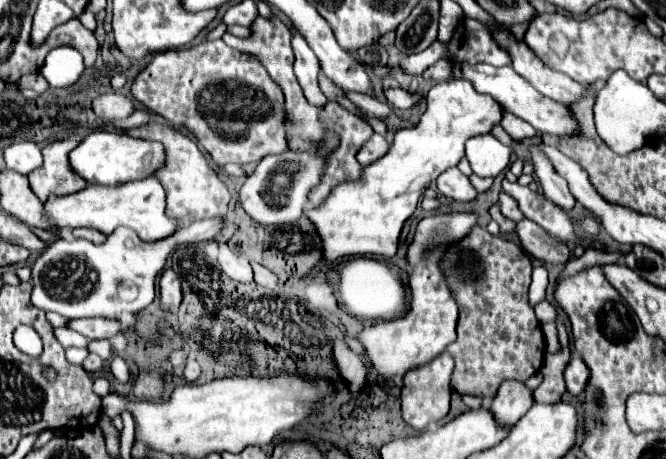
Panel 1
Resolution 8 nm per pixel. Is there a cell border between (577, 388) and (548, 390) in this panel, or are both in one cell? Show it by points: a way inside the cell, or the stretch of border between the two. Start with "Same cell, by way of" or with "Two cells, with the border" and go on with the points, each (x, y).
Two cells, with the border (567, 391), (567, 386), (564, 378), (565, 365), (569, 363), (569, 359), (571, 357), (571, 353), (573, 350)

